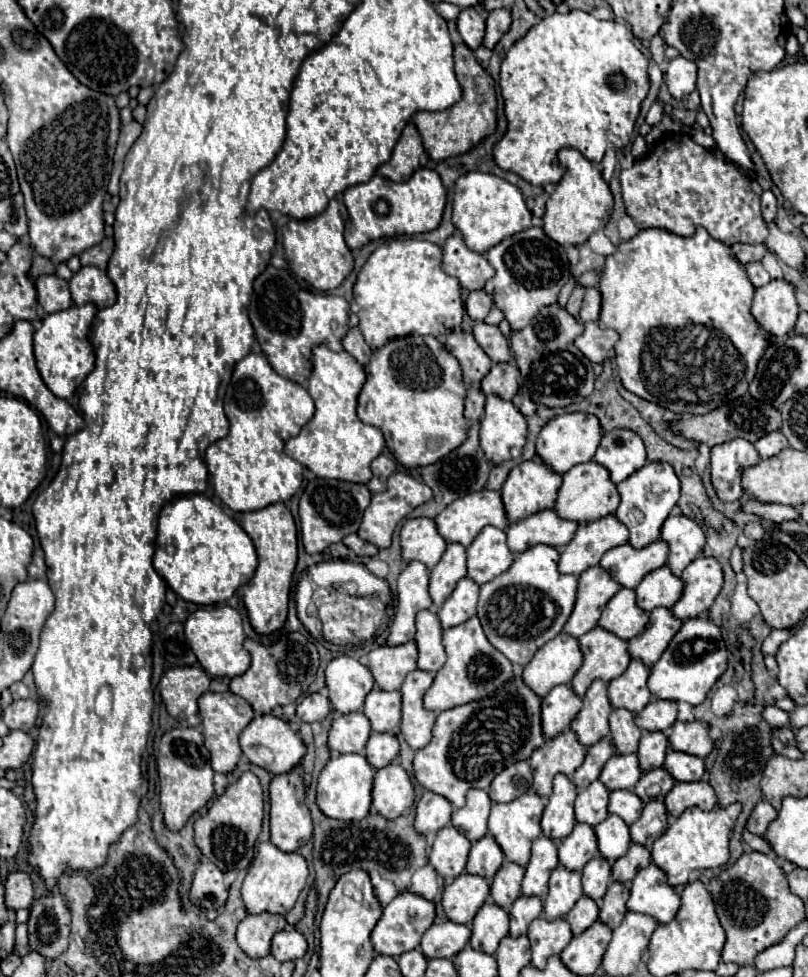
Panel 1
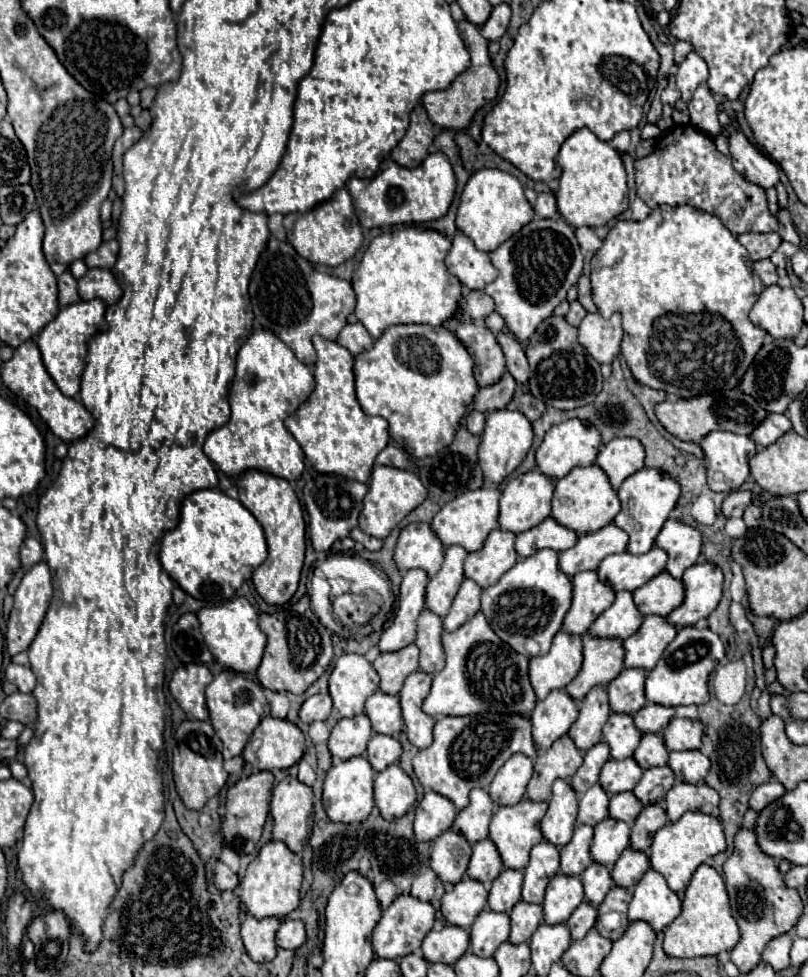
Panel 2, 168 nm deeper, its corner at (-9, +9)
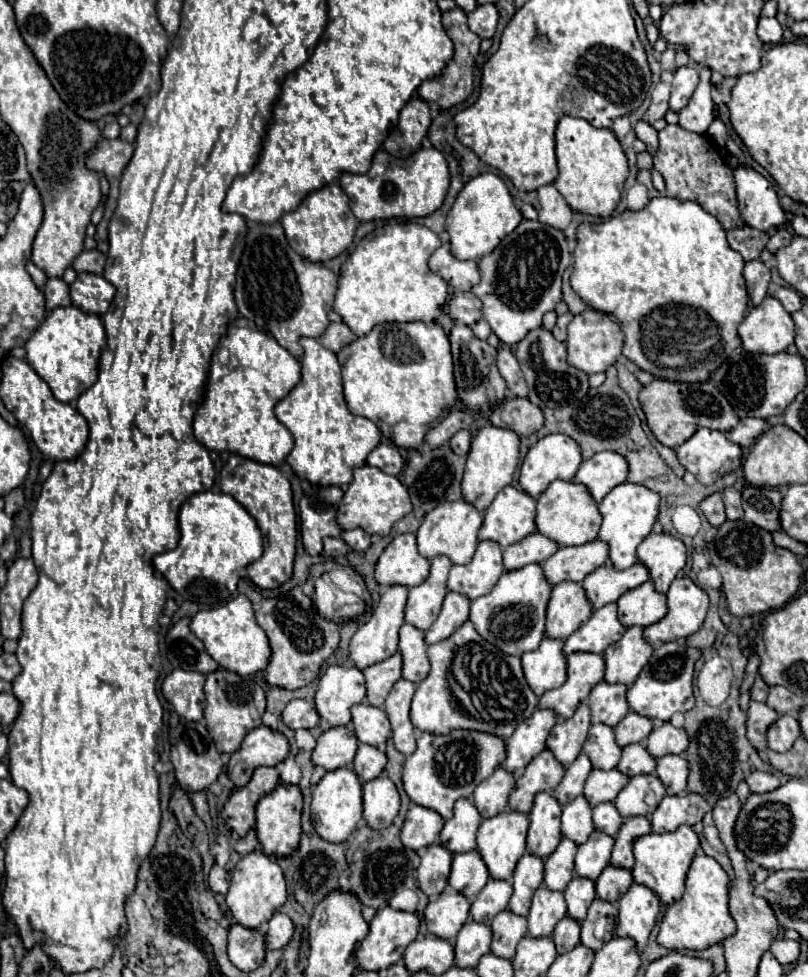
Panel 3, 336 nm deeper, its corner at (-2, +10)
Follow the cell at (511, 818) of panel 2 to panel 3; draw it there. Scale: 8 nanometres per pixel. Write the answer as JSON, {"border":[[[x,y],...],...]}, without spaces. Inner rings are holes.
{"border":[[[506,810],[494,818],[486,818],[482,820],[478,834],[476,834],[476,844],[478,844],[478,854],[482,856],[488,872],[492,878],[496,880],[512,880],[512,872],[516,868],[516,862],[520,860],[520,856],[526,852],[526,832],[528,832],[528,816],[522,812],[514,812],[514,810]]]}

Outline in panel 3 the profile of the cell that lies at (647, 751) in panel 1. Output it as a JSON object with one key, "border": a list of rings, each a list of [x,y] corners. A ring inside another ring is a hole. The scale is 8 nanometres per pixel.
{"border":[[[630,744],[622,750],[622,758],[616,768],[628,778],[638,774],[654,774],[656,760],[648,754],[648,750],[642,744]]]}

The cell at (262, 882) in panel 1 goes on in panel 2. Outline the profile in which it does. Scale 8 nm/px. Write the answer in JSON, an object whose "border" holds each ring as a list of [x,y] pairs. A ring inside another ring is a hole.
{"border":[[[269,841],[261,847],[259,855],[249,863],[243,881],[235,889],[235,893],[245,903],[247,911],[257,917],[285,917],[299,907],[299,891],[303,881],[303,863],[301,859],[283,845],[283,841]]]}

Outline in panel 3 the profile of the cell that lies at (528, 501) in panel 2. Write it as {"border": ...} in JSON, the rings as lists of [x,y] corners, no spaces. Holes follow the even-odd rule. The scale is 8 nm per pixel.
{"border":[[[506,486],[484,512],[478,540],[498,542],[502,548],[520,542],[536,530],[536,500],[520,488]]]}

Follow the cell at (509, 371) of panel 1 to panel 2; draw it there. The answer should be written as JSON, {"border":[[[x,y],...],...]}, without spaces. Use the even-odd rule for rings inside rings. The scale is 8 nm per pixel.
{"border":[[[503,373],[503,377],[487,387],[481,387],[475,397],[475,409],[489,413],[493,409],[503,409],[513,399],[517,389],[517,381],[511,377],[511,373]]]}

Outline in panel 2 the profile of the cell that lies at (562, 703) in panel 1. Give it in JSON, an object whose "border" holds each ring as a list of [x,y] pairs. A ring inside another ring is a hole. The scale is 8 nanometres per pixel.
{"border":[[[555,689],[547,695],[547,699],[537,701],[531,713],[533,739],[537,747],[547,749],[555,739],[565,735],[577,715],[577,701],[563,689]]]}

